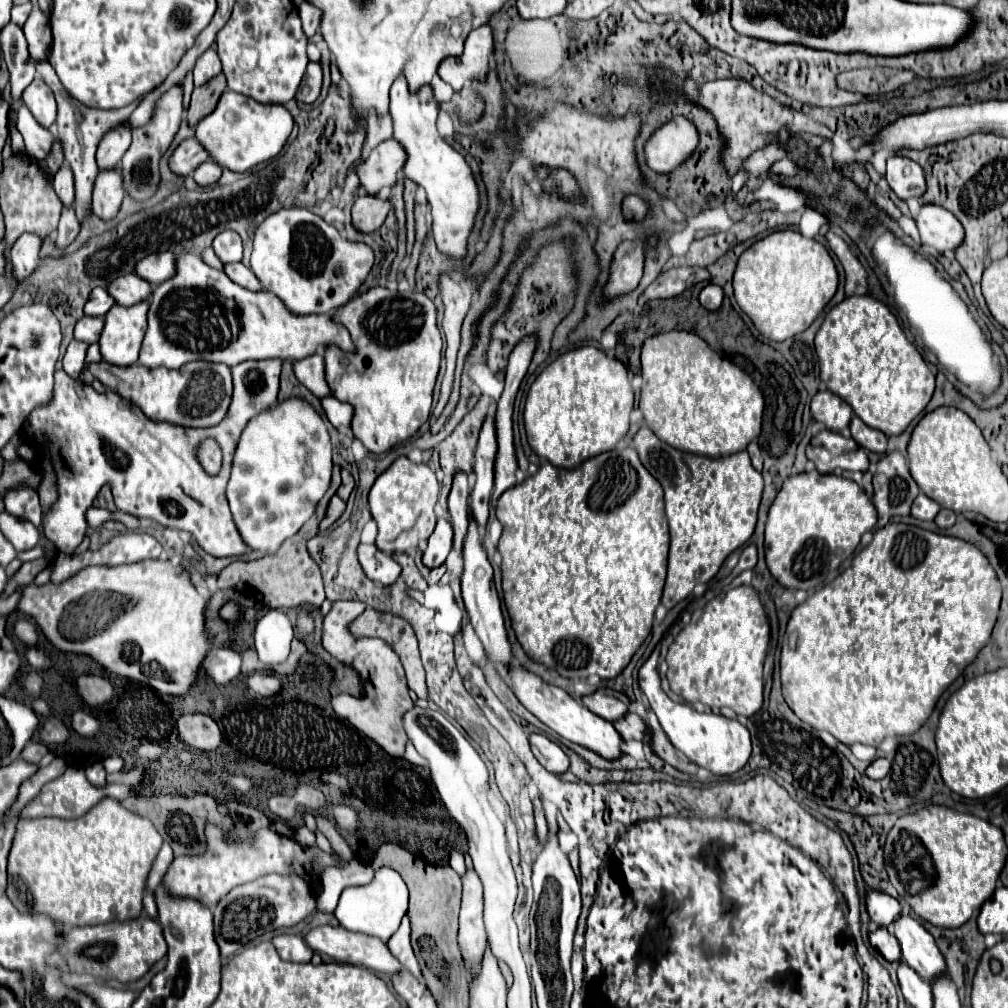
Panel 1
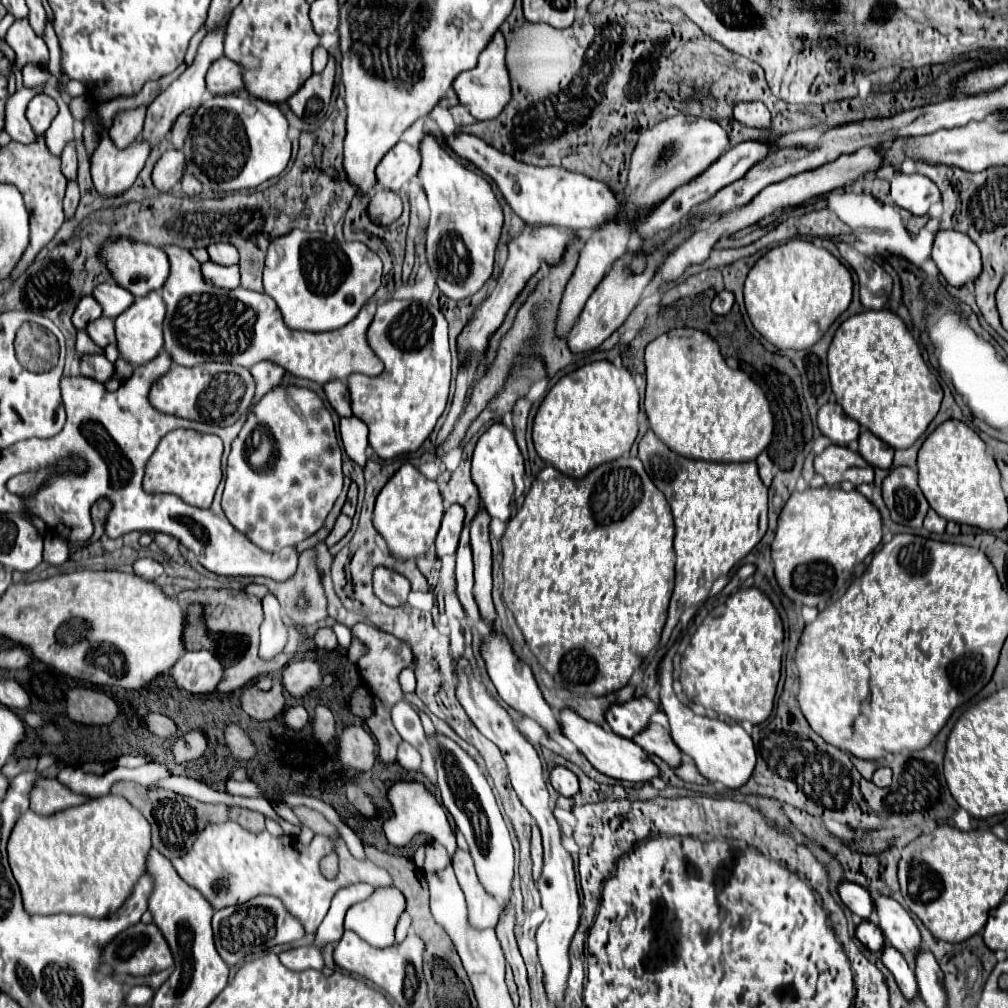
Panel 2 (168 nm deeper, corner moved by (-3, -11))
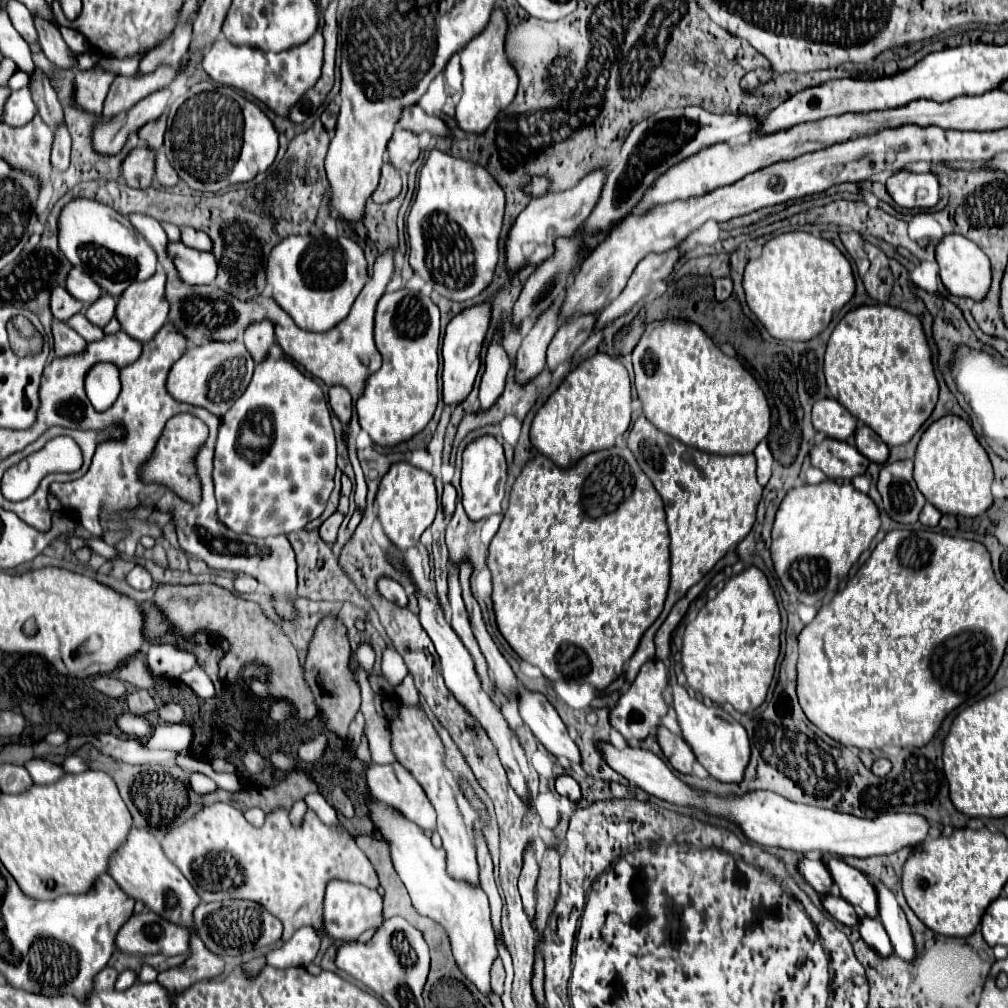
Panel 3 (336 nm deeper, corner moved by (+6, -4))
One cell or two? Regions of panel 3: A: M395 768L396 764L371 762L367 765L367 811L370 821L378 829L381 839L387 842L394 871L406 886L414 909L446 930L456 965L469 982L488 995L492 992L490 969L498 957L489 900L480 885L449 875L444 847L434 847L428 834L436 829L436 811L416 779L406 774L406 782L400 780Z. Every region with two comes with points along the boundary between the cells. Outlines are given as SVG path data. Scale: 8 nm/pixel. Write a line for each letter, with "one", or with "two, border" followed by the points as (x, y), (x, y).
A: two, border (368, 790), (378, 799), (389, 803), (428, 832)

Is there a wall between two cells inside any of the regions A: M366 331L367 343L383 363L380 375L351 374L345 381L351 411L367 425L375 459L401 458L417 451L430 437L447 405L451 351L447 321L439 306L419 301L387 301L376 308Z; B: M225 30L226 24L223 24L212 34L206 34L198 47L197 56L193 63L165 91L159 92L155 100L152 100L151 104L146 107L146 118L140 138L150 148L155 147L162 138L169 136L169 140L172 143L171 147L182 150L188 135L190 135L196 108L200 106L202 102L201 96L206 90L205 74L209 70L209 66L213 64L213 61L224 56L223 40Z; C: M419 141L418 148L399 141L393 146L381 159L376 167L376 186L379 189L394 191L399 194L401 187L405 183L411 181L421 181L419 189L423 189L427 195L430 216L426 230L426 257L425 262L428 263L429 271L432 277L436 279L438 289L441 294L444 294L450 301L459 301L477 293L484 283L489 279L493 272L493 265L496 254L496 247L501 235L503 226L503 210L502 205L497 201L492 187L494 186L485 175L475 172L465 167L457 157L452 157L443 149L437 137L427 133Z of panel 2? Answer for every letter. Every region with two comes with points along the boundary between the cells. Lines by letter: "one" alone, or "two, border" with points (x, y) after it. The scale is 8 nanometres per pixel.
A: one
B: two, border (195, 108), (186, 109), (174, 121), (171, 133), (168, 135)
C: two, border (418, 148), (421, 160), (416, 179)

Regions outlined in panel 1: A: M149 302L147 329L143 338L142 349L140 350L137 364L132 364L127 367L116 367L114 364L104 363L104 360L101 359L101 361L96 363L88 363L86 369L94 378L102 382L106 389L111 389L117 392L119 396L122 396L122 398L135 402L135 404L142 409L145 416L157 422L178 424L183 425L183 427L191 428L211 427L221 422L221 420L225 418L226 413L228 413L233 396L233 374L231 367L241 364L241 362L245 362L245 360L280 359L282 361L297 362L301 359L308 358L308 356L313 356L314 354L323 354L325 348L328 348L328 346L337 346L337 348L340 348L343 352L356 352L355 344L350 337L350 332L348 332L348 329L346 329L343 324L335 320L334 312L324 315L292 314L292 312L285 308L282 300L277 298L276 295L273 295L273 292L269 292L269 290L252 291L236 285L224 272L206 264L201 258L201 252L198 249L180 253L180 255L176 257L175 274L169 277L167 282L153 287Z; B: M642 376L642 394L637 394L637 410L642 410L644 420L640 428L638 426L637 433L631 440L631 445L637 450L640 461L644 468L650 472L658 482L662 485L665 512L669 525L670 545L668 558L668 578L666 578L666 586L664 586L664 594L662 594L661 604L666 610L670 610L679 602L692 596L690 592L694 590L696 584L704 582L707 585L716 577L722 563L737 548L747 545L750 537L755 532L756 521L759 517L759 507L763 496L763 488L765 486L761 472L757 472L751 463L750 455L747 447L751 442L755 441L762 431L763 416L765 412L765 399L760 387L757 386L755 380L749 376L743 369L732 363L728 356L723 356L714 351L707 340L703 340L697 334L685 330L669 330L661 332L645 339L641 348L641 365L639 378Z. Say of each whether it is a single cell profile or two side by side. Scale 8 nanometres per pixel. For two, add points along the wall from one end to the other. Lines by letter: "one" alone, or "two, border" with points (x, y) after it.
A: two, border (137, 364), (151, 368), (177, 368), (186, 362), (203, 359), (222, 362), (230, 367)
B: two, border (643, 423), (662, 440), (683, 451), (717, 457), (742, 449), (746, 450)

